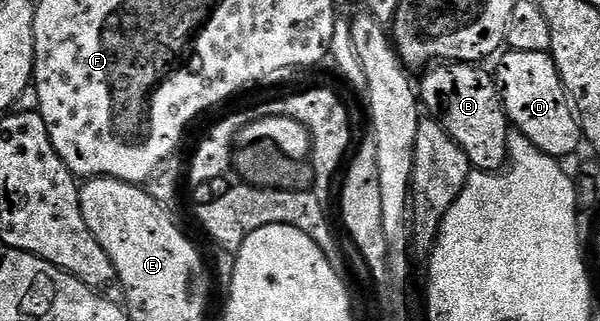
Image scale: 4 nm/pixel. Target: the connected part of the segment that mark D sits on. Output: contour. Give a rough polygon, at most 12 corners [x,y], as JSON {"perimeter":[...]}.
{"perimeter":[[551,53],[499,55],[509,123],[565,160],[582,131]]}

